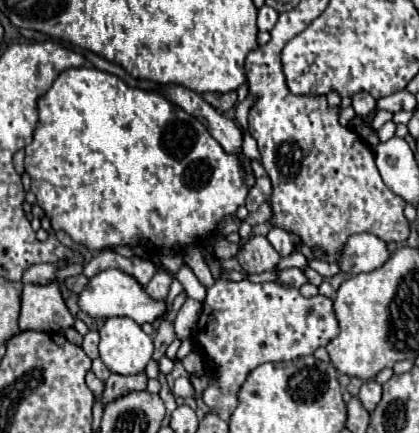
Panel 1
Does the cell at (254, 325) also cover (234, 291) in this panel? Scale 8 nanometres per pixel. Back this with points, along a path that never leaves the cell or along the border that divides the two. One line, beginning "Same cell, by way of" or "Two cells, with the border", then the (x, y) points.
Same cell, by way of (239, 315)

